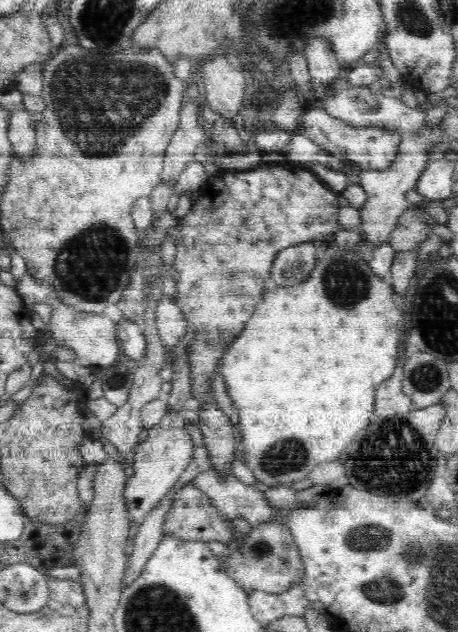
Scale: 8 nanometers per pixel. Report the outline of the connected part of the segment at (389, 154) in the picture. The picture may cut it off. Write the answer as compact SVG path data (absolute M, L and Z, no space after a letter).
M319 103L305 106L302 113L305 136L308 136L323 152L329 152L341 161L355 163L363 169L384 171L398 155L402 137L380 126L354 127L348 122L325 112Z

